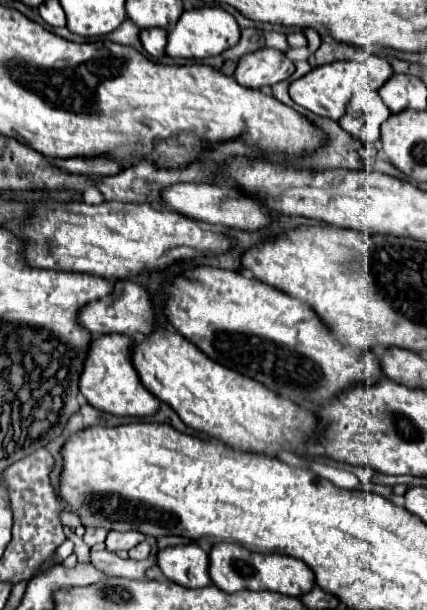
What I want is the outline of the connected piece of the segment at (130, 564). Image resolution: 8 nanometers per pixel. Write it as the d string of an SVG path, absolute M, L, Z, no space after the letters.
M90 551L90 563L108 577L144 579L144 571L152 567L156 559L148 557L146 561L134 561L134 559L120 559L116 553L110 551Z

